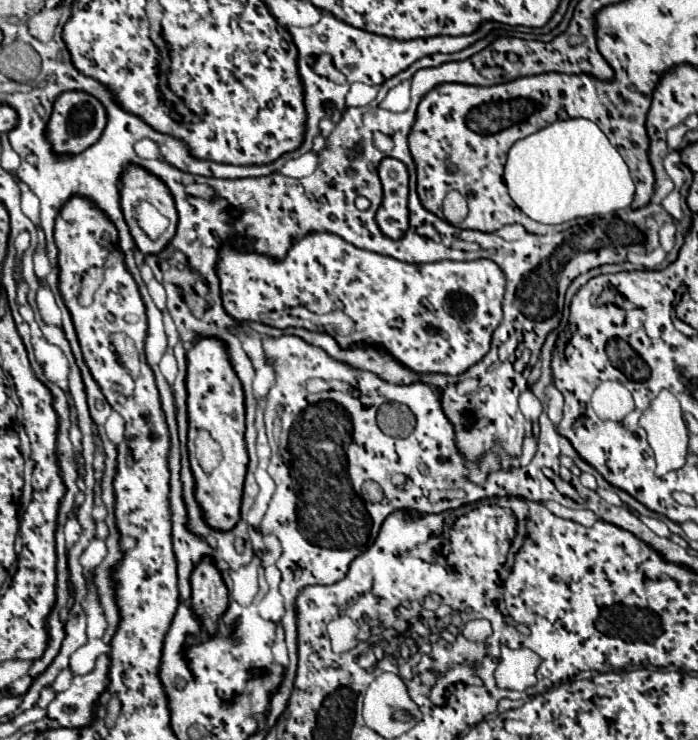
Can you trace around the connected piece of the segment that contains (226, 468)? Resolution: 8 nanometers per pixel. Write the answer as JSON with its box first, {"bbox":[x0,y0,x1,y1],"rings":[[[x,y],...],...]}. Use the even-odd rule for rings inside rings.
{"bbox":[186,338,248,530],"rings":[[[216,338],[198,340],[186,354],[186,404],[188,404],[188,450],[190,466],[194,474],[194,498],[202,508],[204,522],[214,530],[232,530],[240,520],[240,502],[242,502],[242,484],[248,466],[248,454],[244,444],[244,392],[240,382],[228,362],[226,346]],[[200,430],[208,430],[210,436],[222,448],[220,466],[210,472],[200,470],[200,464],[194,456],[194,438]]]}

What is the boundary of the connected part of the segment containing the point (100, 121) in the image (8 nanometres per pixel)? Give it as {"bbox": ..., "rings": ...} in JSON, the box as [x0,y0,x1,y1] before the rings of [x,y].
{"bbox":[46,92,106,154],"rings":[[[66,92],[60,94],[58,100],[54,102],[54,110],[46,126],[46,140],[50,142],[56,154],[80,154],[94,142],[98,142],[104,126],[106,126],[106,112],[104,106],[94,96],[82,92]]]}

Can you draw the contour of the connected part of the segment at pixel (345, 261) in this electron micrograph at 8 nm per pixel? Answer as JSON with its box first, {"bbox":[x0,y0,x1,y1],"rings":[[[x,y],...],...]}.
{"bbox":[216,232,506,374],"rings":[[[314,232],[300,238],[288,250],[288,256],[284,260],[246,252],[244,248],[246,242],[234,236],[226,244],[222,244],[216,262],[222,306],[234,320],[260,322],[274,328],[294,326],[306,330],[322,330],[322,324],[318,326],[306,318],[306,310],[316,316],[342,310],[352,320],[352,332],[340,334],[332,326],[324,326],[324,332],[330,334],[340,348],[352,348],[362,344],[382,348],[396,362],[418,374],[462,374],[472,364],[482,360],[482,356],[490,350],[492,332],[502,320],[502,298],[506,280],[498,264],[490,260],[452,260],[452,272],[442,266],[442,262],[438,262],[438,270],[436,266],[408,264],[370,250],[360,250],[330,232]]]}

